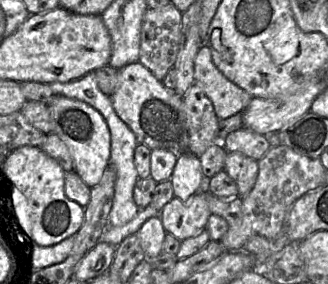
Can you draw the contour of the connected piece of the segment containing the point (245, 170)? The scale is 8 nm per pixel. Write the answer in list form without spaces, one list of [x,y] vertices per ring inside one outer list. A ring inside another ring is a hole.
[[[228,152],[224,171],[235,181],[240,197],[246,196],[258,177],[258,161],[241,153]]]

